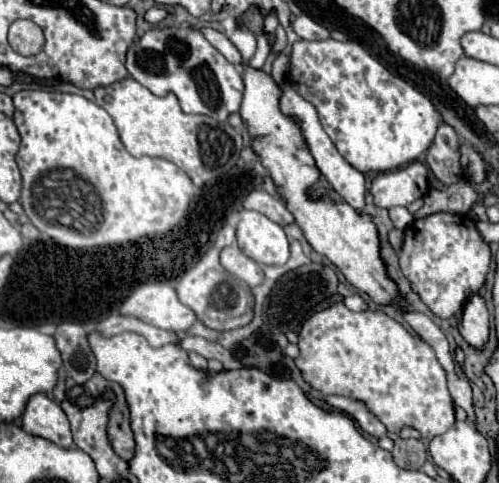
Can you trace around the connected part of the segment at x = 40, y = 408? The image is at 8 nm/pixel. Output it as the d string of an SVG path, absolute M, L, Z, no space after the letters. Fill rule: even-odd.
M34 394L22 414L22 430L46 438L62 448L72 448L72 432L62 408L46 394Z

